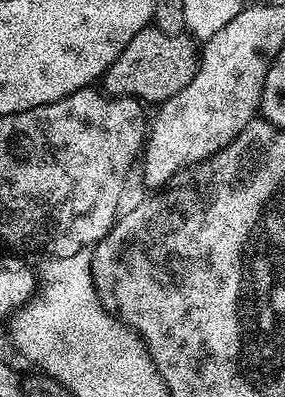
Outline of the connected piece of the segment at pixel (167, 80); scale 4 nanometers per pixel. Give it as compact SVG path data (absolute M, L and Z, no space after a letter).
M149 25L143 27L132 38L130 45L126 45L126 49L122 49L122 53L118 53L118 57L108 66L102 76L102 87L113 97L129 95L131 99L139 99L145 105L159 105L174 93L186 89L186 85L194 81L194 73L199 66L197 40L187 34L167 35L155 25Z

